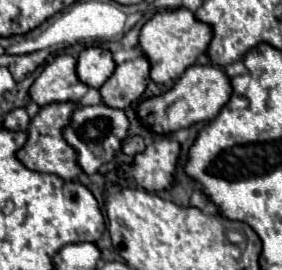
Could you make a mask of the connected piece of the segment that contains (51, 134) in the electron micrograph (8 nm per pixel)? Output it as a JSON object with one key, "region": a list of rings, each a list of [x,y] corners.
{"region":[[[51,103],[51,105],[43,107],[41,113],[31,119],[29,139],[27,139],[25,147],[17,153],[17,157],[29,169],[41,171],[41,173],[55,173],[65,181],[79,177],[79,173],[82,173],[82,170],[79,163],[77,163],[77,153],[63,139],[63,127],[67,127],[67,123],[71,123],[71,115],[73,115],[75,109],[79,109],[79,103]]]}

